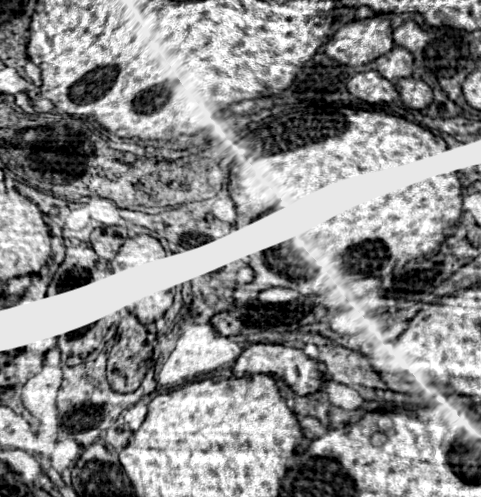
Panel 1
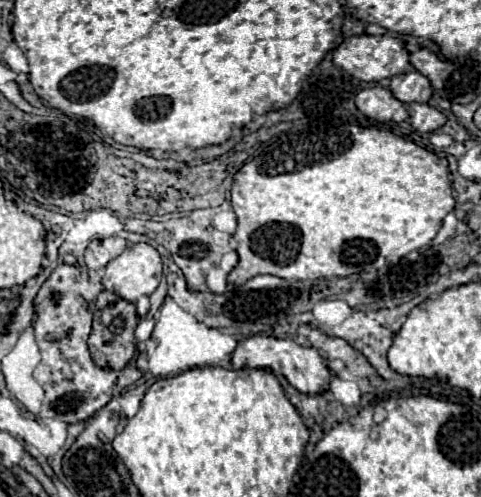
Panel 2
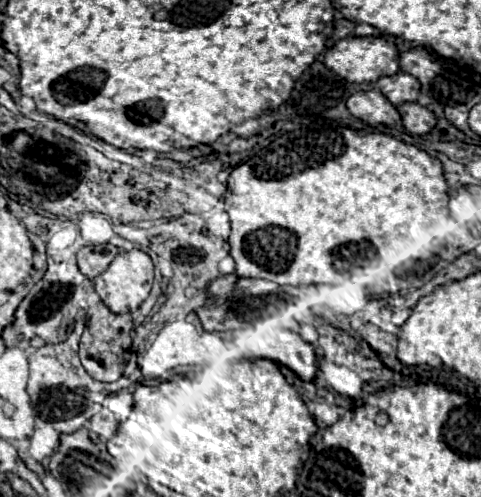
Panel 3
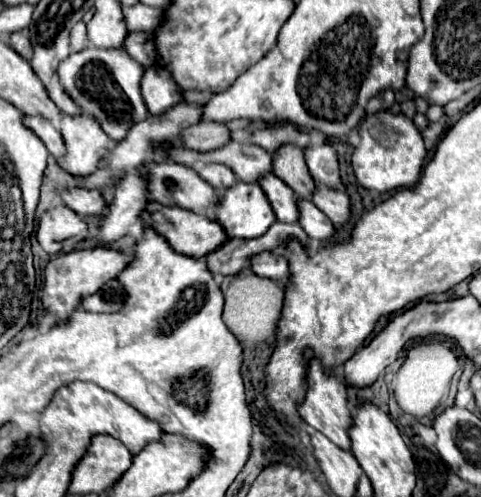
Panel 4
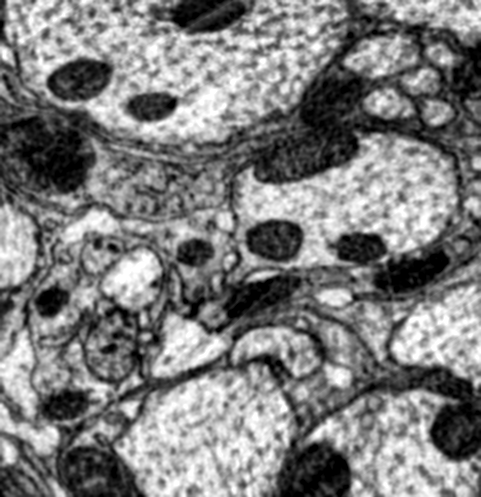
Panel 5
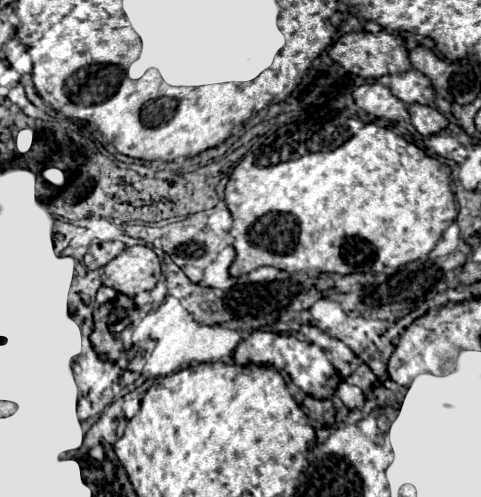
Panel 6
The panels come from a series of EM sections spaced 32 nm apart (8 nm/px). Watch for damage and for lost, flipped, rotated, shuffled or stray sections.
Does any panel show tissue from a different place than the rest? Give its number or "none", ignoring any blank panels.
4

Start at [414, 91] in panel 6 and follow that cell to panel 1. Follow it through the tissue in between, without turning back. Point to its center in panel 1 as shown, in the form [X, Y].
[397, 65]

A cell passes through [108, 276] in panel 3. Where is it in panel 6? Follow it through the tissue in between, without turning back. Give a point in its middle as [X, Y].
[134, 272]

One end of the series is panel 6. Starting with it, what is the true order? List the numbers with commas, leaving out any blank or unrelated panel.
6, 2, 5, 1, 3

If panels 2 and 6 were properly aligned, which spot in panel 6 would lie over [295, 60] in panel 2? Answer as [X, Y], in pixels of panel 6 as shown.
[294, 54]

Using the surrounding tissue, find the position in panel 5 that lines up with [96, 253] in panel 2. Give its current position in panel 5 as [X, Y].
[94, 255]

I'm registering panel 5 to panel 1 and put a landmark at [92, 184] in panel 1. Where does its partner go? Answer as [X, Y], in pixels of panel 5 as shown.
[90, 191]

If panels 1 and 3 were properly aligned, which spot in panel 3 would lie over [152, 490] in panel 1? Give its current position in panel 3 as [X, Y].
[157, 470]

